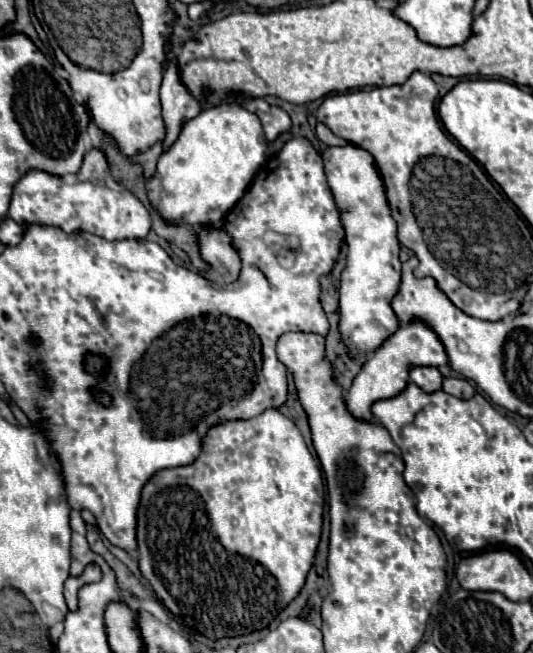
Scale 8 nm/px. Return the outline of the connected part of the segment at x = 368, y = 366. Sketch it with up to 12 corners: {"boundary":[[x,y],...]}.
{"boundary":[[401,326],[347,392],[347,410],[373,422],[371,404],[393,398],[415,366],[445,366],[437,334]]}

